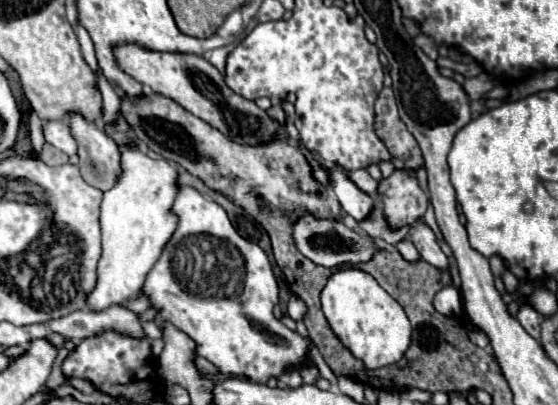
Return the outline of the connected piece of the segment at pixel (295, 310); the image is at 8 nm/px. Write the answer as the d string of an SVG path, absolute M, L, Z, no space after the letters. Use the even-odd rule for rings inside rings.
M290 297L290 301L288 301L288 315L294 321L298 321L298 319L304 317L304 313L306 313L306 305L302 305L302 301L298 301L298 297Z

